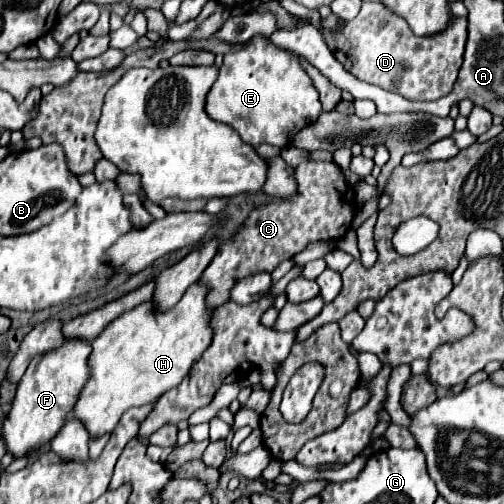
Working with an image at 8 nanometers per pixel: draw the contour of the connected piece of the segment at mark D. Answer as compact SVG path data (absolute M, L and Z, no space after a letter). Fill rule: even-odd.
M363 3L353 21L343 23L335 15L329 15L327 19L321 19L319 31L329 45L329 51L353 77L413 101L435 101L451 93L457 79L467 41L467 19L453 17L447 33L417 37L407 21L389 11L383 3Z

